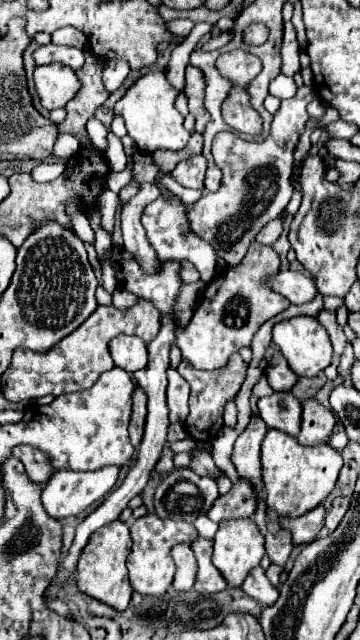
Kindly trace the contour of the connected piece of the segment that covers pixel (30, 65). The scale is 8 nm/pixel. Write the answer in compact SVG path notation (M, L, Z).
M32 39L32 41L30 42L30 45L27 47L27 49L25 50L25 52L23 54L24 69L26 72L29 93L33 99L34 107L38 110L38 112L42 116L49 118L50 112L41 106L39 97L37 95L37 92L35 91L35 84L33 81L33 73L34 73L34 69L35 69L36 65L35 65L35 61L33 59L32 54L35 51L35 49L37 49L39 46L40 45L34 39Z

